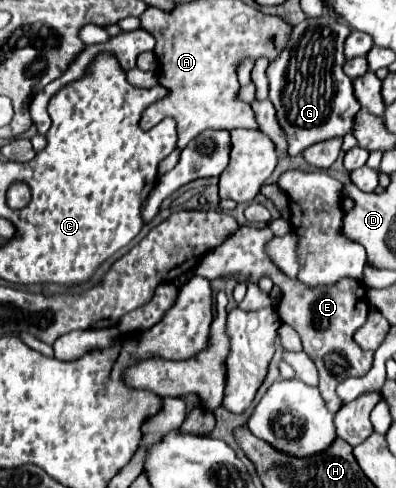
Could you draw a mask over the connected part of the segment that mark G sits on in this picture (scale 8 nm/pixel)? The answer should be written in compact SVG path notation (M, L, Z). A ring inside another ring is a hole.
M327 16L305 18L293 26L285 50L267 68L269 100L287 136L289 156L297 156L321 140L345 136L353 128L353 118L361 106L353 94L353 80L343 72L343 44L349 34L351 26Z

